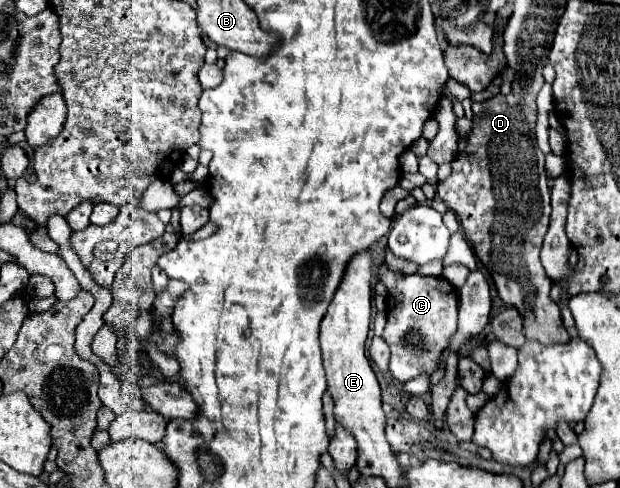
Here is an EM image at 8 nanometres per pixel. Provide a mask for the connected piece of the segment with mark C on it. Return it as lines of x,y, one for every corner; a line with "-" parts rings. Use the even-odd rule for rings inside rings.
386,263
378,267
378,279
384,283
388,291
388,309
386,309
386,327
382,339
392,349
390,359
390,373
398,381
408,381
423,372
431,375
440,366
440,355
446,349
450,335
456,331
456,317
458,317
458,295
452,283
444,277
426,277
426,275
402,275
392,271
-
408,331
417,331
421,336
421,347
424,353
419,356
409,353
403,347
404,335

